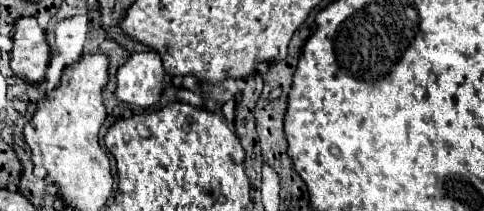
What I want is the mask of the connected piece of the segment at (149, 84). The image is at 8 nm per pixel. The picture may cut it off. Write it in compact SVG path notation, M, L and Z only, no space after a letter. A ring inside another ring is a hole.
M133 52L117 70L115 98L141 108L153 106L161 96L163 76L165 70L157 52Z

